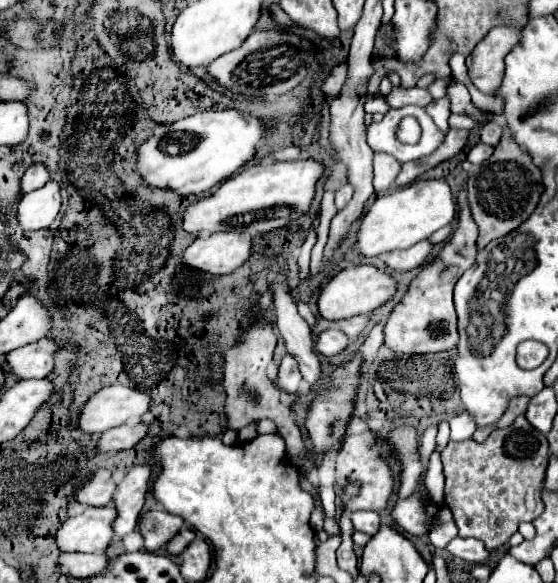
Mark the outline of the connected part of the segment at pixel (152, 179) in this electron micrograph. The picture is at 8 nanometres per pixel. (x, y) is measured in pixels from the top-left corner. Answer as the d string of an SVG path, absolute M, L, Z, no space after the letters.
M237 110L199 112L173 122L161 134L157 132L145 140L137 148L135 172L151 188L173 190L181 196L203 194L221 180L235 174L239 166L249 162L265 132L267 128L261 120Z

